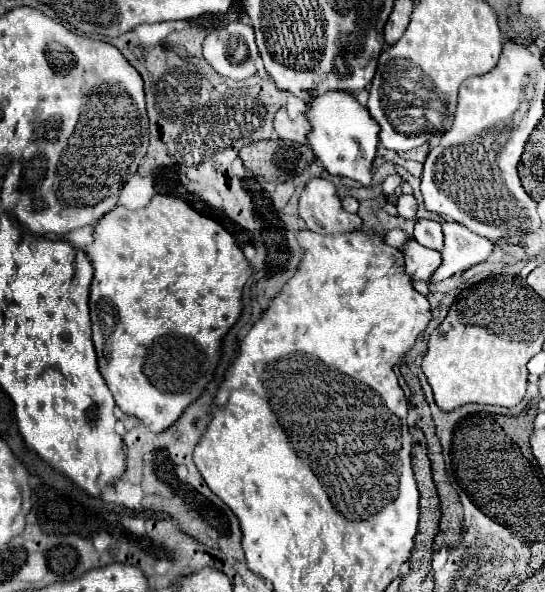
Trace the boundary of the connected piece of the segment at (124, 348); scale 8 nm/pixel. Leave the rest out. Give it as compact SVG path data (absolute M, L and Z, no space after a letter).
M155 194L149 200L149 204L139 210L129 210L119 204L115 210L111 210L107 216L103 216L93 226L93 242L89 246L85 246L85 252L93 264L93 270L95 270L90 287L89 308L92 340L95 350L97 350L97 358L99 358L99 370L101 370L109 390L113 392L117 406L125 414L137 416L153 432L163 432L181 416L181 412L187 408L187 404L191 404L195 398L199 398L199 394L205 390L205 386L213 378L213 370L219 360L221 338L237 322L237 318L241 314L241 288L247 282L247 278L251 276L251 266L245 260L241 248L235 244L235 238L221 224L217 224L215 220L211 220L207 216L201 216L191 206L187 206L183 200L165 194Z

